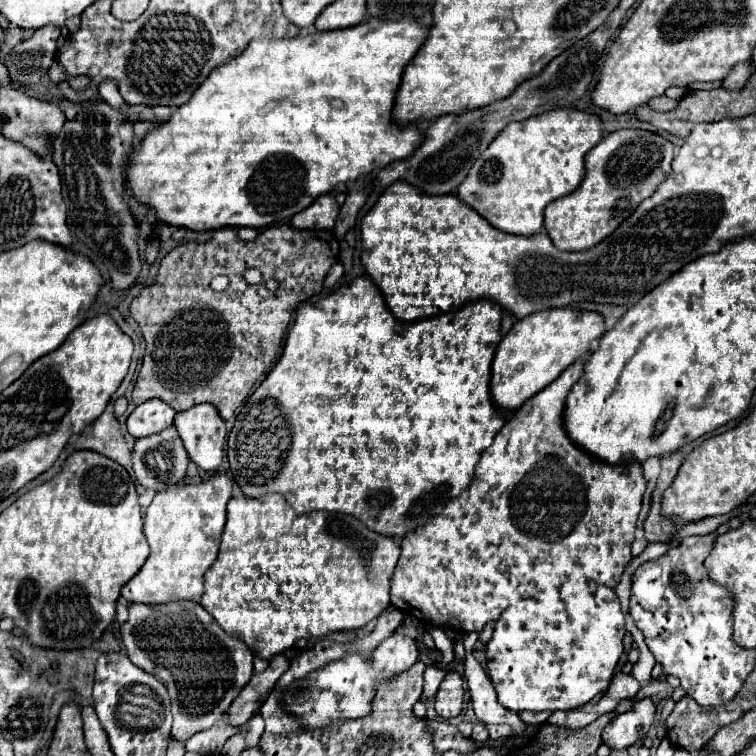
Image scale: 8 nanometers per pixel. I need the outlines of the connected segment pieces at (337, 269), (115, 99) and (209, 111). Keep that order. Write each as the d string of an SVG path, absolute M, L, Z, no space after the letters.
M340 262L334 264L325 278L324 289L335 287L340 278L343 276L343 274L344 274L343 265Z
M105 79L105 81L99 83L99 95L101 95L111 107L115 107L115 109L125 109L125 105L127 105L127 103L123 101L121 93L119 93L117 83L115 83L113 79Z
M369 19L361 25L339 29L339 31L323 31L323 33L311 33L307 37L293 37L293 39L277 39L277 37L257 37L253 39L247 49L237 55L235 59L223 63L217 67L195 91L193 99L187 101L183 107L177 107L171 117L161 123L159 127L151 129L143 139L139 149L133 149L127 155L127 169L125 169L125 187L131 191L131 195L141 203L149 205L155 211L157 221L173 225L173 227L185 227L191 231L213 231L219 227L269 227L273 223L283 223L297 215L299 211L307 209L317 197L329 193L335 185L363 179L371 173L381 171L387 167L387 163L395 159L405 159L419 147L419 129L409 125L401 129L391 119L391 109L395 103L395 95L401 83L401 75L405 65L413 59L413 55L419 51L423 41L427 39L429 29L421 27L415 19L401 19L401 21L383 21L383 19Z

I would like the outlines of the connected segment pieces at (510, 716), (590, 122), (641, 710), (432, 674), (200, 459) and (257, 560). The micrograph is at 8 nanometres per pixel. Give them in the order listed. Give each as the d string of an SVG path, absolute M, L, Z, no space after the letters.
M475 632L466 633L464 636L464 647L466 651L465 671L463 677L467 679L467 689L471 693L471 703L475 709L475 715L479 721L483 723L515 723L517 719L517 729L523 727L519 715L507 711L505 707L499 707L493 683L489 679L489 675L485 673L485 669L477 663L477 659L473 657L473 649L478 641L479 634Z
M555 109L555 111L547 111L547 115L535 115L523 123L509 123L499 135L497 139L479 155L479 159L473 163L473 167L469 169L469 175L465 177L465 181L459 185L459 199L475 209L479 215L483 215L493 227L497 227L499 231L505 231L505 233L513 233L513 235L533 235L533 233L539 233L543 229L543 209L547 207L547 203L559 199L559 197L565 197L569 193L573 193L579 183L583 181L583 175L585 175L585 155L591 147L595 147L595 143L599 143L599 139L603 137L603 131L601 131L601 119L595 117L595 115L589 115L589 113L583 113L583 111L577 111L577 109Z
M651 699L635 701L625 713L615 715L603 729L603 743L609 749L627 749L645 737L655 717L655 705Z
M429 665L429 667L427 667L427 671L425 671L423 695L425 695L425 697L433 697L433 695L437 693L437 689L439 689L439 685L441 685L441 681L443 681L443 677L445 677L445 675L447 675L447 671L437 669L437 667Z
M201 403L175 415L173 421L189 459L203 471L215 471L223 461L225 421L215 407Z
M283 495L233 497L227 505L227 525L217 561L205 573L201 605L231 637L241 639L253 655L271 659L285 653L297 639L323 637L333 631L365 627L389 607L389 581L401 547L385 535L373 533L345 513L315 511L297 515Z

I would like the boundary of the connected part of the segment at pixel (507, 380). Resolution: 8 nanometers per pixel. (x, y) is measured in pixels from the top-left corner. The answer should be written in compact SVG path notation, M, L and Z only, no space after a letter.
M539 311L531 319L521 319L501 339L491 365L491 399L499 409L519 409L527 399L553 383L571 363L589 353L593 339L605 333L603 317L591 311Z

